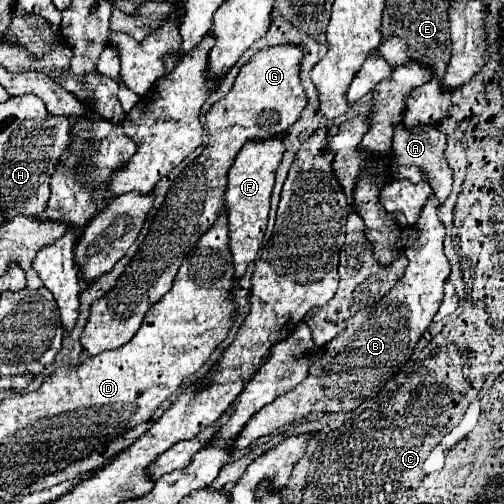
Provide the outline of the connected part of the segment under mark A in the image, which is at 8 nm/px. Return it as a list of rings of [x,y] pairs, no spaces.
[[[399,123],[393,129],[393,153],[389,153],[389,163],[387,163],[387,177],[389,181],[395,179],[409,179],[413,183],[419,181],[427,181],[431,183],[435,195],[439,197],[439,201],[443,203],[447,199],[447,195],[451,193],[451,169],[443,157],[443,149],[445,149],[445,133],[441,133],[439,127],[429,127],[425,123],[417,125],[417,127],[405,127],[405,123]]]

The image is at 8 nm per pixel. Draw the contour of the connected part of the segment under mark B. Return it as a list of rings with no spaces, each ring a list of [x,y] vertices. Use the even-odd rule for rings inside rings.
[[[431,195],[423,207],[421,219],[409,229],[409,239],[405,245],[409,267],[395,287],[381,301],[363,307],[347,319],[345,331],[327,345],[327,351],[321,351],[321,355],[315,357],[303,383],[293,387],[293,391],[279,395],[273,403],[269,403],[269,407],[263,407],[257,415],[253,415],[253,419],[249,419],[235,441],[235,449],[245,449],[255,439],[271,435],[279,427],[301,421],[311,413],[355,409],[363,399],[375,397],[383,383],[403,367],[403,361],[409,361],[419,337],[431,325],[439,309],[443,299],[443,283],[451,271],[443,253],[445,227],[437,217],[437,205],[437,197]]]

